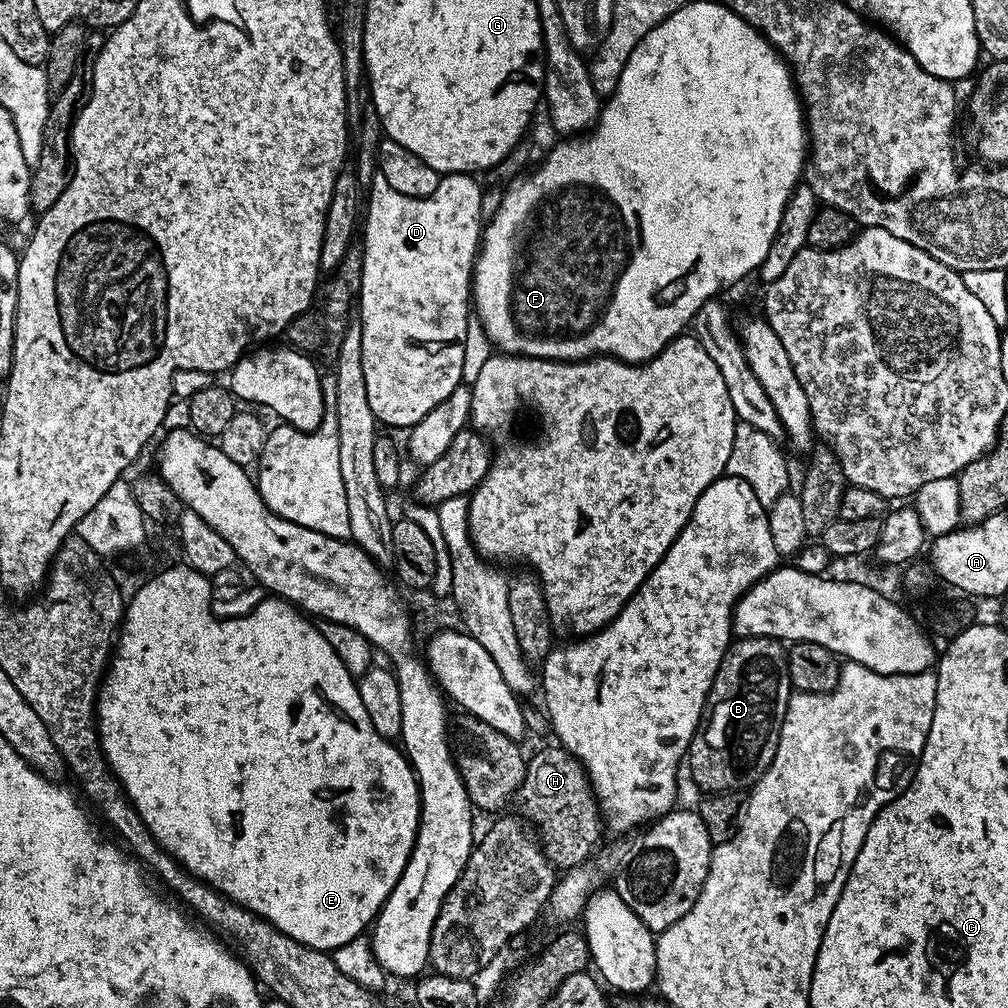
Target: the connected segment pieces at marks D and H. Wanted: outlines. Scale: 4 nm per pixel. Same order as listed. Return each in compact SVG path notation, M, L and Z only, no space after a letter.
M454 172L445 175L441 179L438 190L425 200L419 200L413 196L398 194L378 174L372 179L368 192L368 217L362 220L362 232L364 228L364 244L362 243L362 255L364 265L360 271L360 294L358 297L358 323L362 330L362 371L366 374L366 398L370 402L370 410L374 410L377 421L381 425L389 424L392 428L404 428L411 430L438 402L450 398L450 394L456 388L461 387L464 376L464 343L468 340L468 312L470 316L470 297L472 294L472 270L476 267L476 258L482 239L482 184L479 184L475 175L466 172Z
M544 748L530 756L524 770L524 781L514 797L514 808L515 804L519 819L534 829L553 868L567 870L584 864L601 847L600 835L605 835L606 825L588 773L579 758L564 748Z

